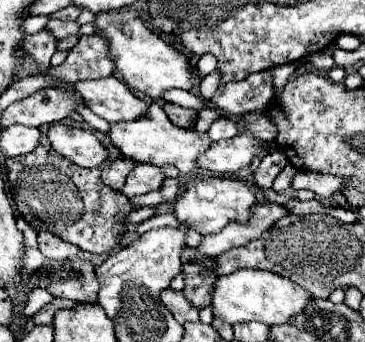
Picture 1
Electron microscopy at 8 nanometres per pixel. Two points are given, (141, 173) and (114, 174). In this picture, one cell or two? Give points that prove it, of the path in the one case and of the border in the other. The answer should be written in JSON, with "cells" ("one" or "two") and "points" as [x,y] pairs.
{"cells":"two","points":[[122,191],[123,185],[125,184],[125,179],[128,177],[128,174],[132,171],[132,168],[134,168],[134,166],[136,166],[137,163]]}

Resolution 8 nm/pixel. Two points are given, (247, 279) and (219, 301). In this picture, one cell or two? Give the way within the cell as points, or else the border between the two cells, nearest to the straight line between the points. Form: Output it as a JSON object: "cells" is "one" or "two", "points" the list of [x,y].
{"cells":"one","points":[[234,290]]}

